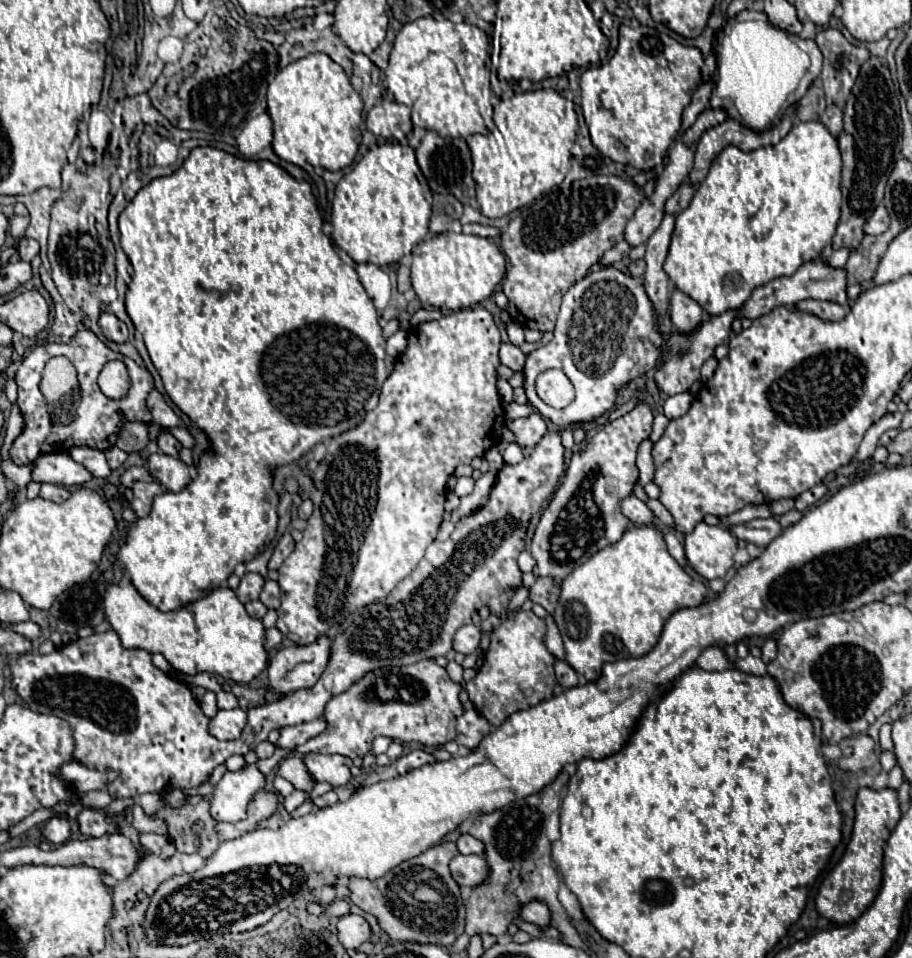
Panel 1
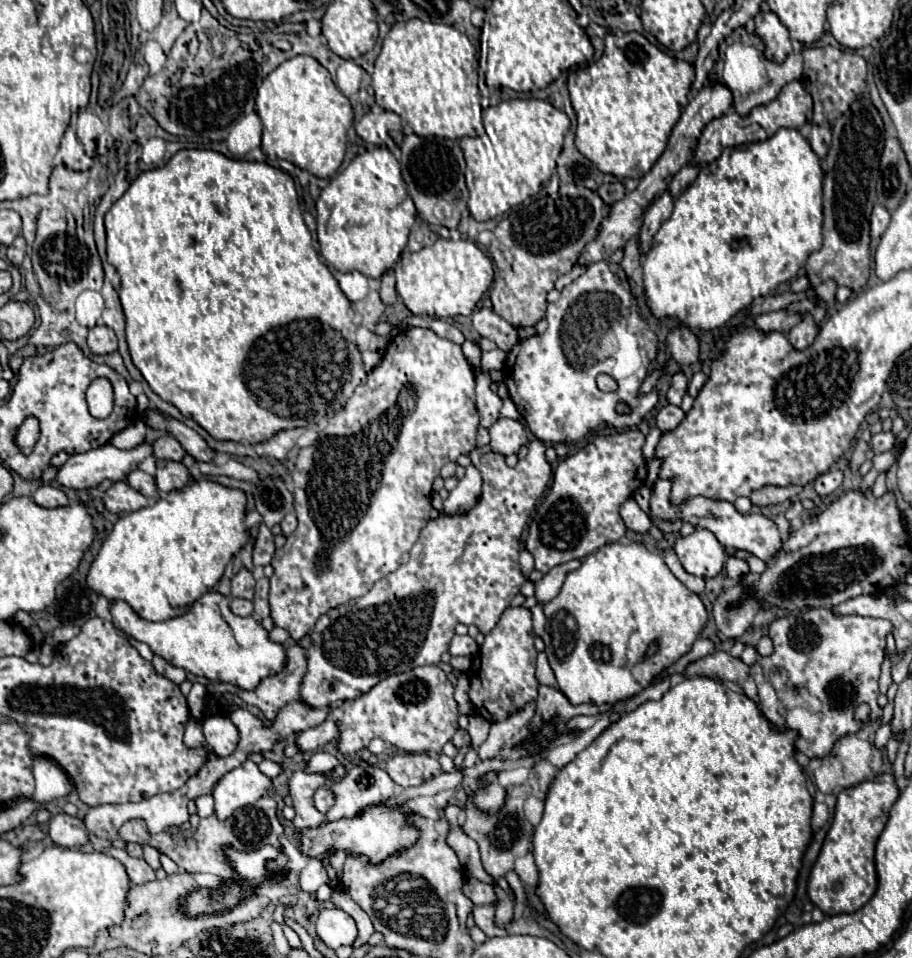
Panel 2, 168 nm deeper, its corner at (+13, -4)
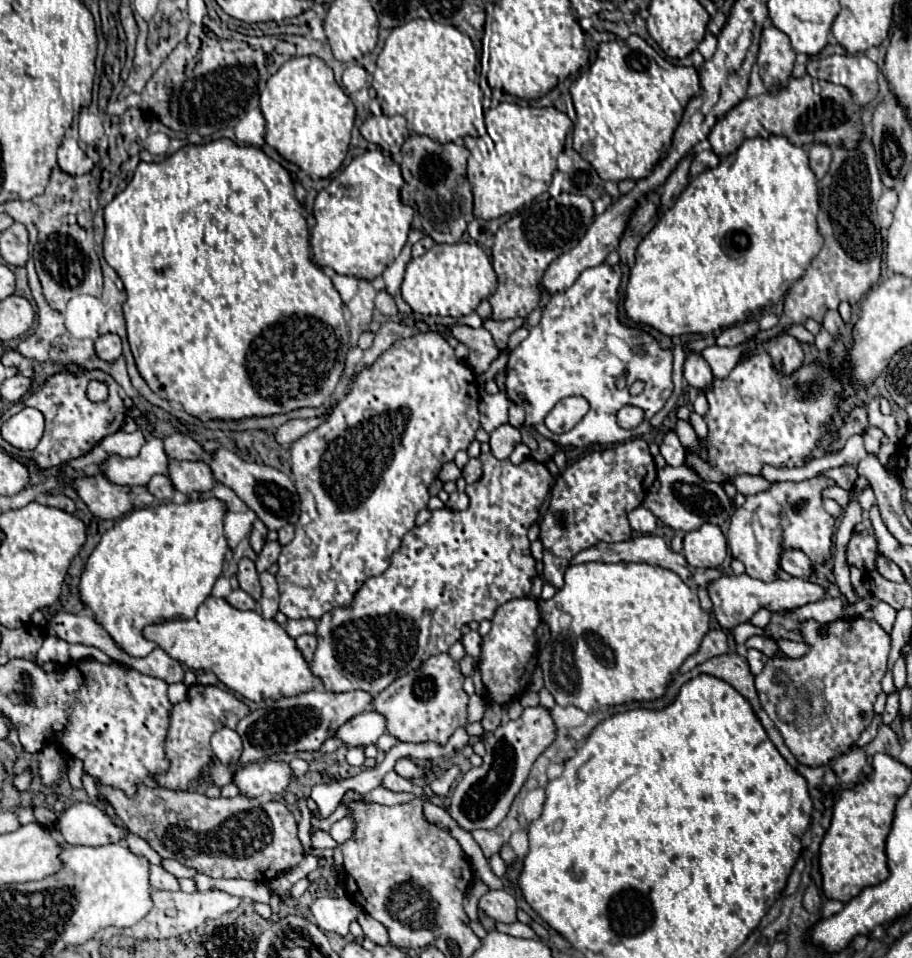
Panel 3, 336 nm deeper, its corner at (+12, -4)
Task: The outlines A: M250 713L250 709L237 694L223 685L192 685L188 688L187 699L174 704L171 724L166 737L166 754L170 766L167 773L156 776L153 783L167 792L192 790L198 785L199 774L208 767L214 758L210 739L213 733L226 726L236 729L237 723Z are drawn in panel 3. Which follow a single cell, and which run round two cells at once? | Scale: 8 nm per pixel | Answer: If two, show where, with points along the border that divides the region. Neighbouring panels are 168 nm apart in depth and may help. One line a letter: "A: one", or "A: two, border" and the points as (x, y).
A: one

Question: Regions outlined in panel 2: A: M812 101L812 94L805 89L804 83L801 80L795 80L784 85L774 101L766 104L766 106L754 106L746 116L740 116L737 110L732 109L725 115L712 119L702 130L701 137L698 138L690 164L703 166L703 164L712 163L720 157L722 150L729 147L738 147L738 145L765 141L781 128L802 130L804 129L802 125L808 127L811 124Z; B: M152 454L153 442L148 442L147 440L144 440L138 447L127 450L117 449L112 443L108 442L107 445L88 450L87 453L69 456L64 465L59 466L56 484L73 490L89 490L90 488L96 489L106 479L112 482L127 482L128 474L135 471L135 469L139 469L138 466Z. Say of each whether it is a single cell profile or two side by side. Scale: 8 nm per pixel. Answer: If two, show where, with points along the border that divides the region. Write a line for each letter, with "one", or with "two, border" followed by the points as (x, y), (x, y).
A: one
B: one

